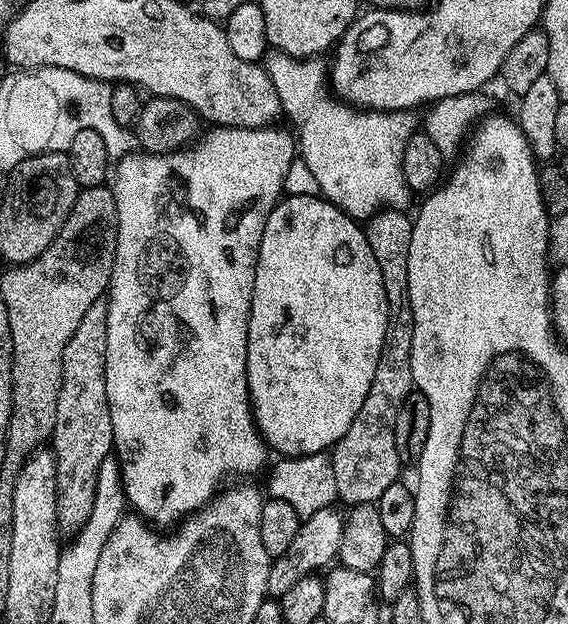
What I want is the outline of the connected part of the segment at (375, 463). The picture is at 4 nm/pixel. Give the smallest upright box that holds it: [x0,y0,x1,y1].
[332,210,414,506]

